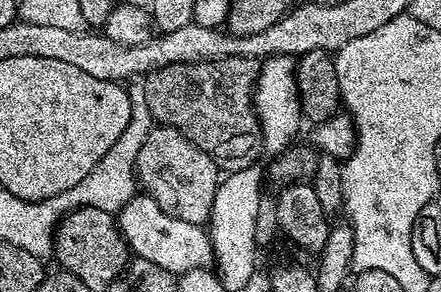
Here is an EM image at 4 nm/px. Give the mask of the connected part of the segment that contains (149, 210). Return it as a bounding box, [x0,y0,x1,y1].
[119,193,214,275]

